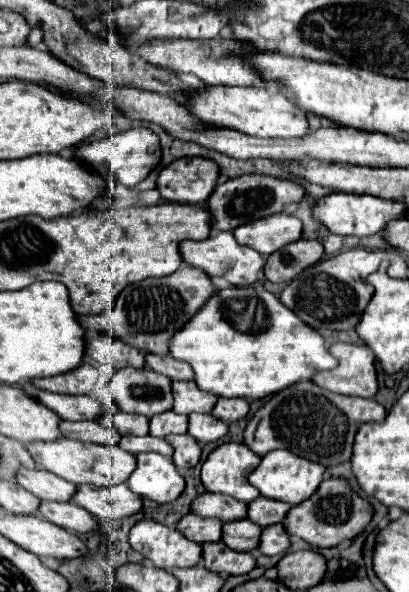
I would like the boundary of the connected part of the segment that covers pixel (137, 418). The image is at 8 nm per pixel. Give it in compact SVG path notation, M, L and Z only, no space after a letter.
M117 412L117 414L101 414L99 422L107 428L117 428L121 434L135 434L135 436L145 436L147 428L149 428L149 418L141 416L141 414L125 414L125 412Z

